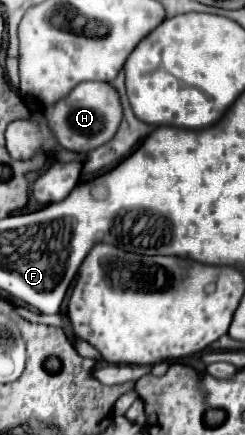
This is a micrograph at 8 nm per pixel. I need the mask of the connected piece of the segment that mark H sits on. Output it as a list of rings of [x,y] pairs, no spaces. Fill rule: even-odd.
[[[84,81],[76,85],[66,99],[60,99],[44,109],[44,117],[48,121],[50,131],[54,133],[56,141],[74,153],[88,153],[106,141],[110,141],[120,125],[122,119],[122,105],[118,93],[108,83],[98,81]]]

